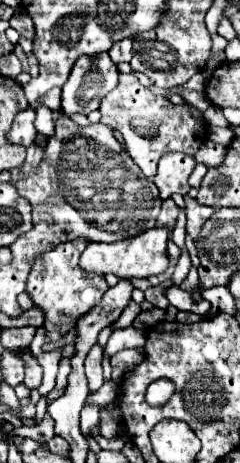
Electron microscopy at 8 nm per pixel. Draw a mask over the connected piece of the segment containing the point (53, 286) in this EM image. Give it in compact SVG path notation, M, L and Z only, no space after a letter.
M72 239L66 243L60 243L52 251L40 255L30 271L26 291L32 295L34 305L42 307L46 313L46 331L50 341L60 339L68 329L74 327L76 319L84 313L88 313L92 307L96 307L102 299L102 295L108 291L108 283L104 275L100 273L88 273L78 265L80 251L84 251L86 241L84 239Z

